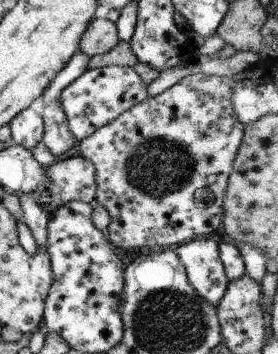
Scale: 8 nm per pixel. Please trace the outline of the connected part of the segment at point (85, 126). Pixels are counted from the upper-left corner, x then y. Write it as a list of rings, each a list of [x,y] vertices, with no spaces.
[[[108,65],[105,67],[86,69],[76,80],[73,80],[60,92],[58,106],[65,114],[67,128],[75,140],[90,136],[94,130],[112,122],[118,114],[126,112],[130,106],[142,102],[146,98],[146,85],[127,66]]]

